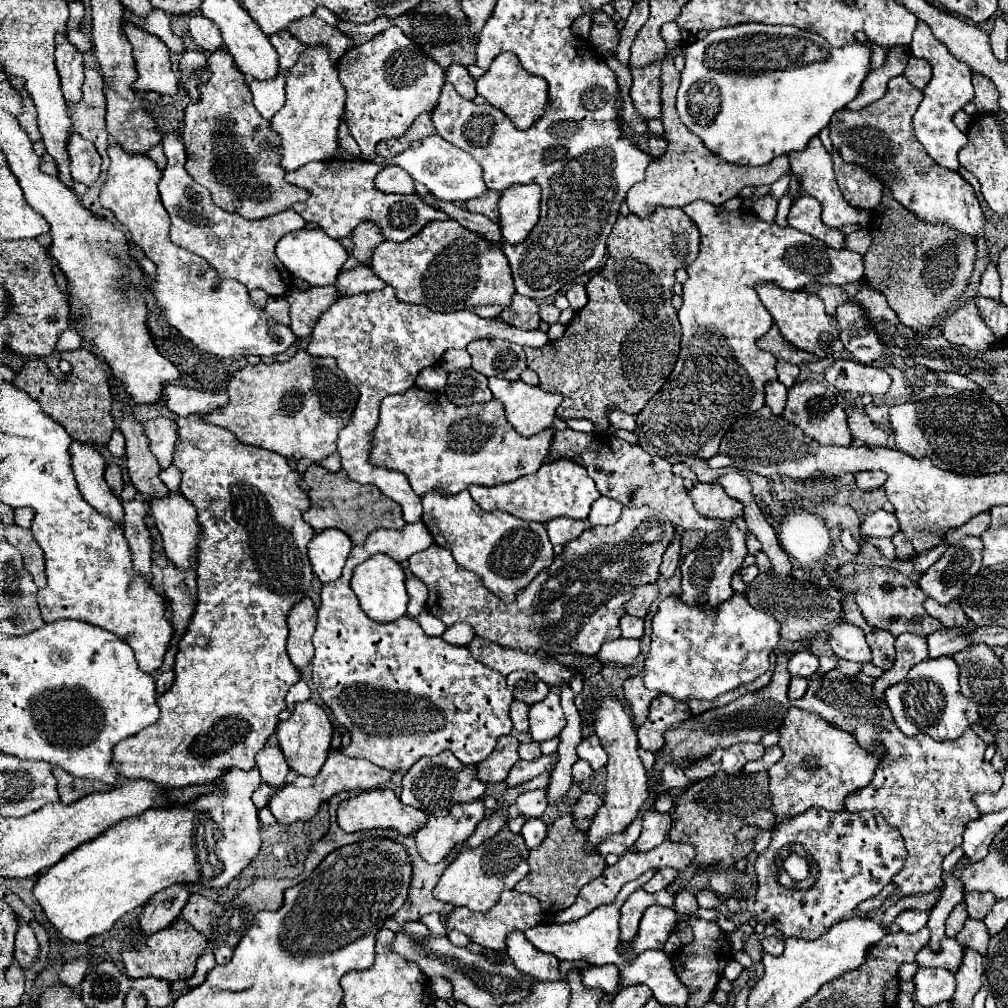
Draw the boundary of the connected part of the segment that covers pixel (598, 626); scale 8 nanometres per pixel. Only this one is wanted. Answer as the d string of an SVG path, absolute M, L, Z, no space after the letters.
M649 506L639 508L625 508L621 518L613 526L593 526L585 530L577 540L571 540L563 554L553 560L553 564L535 576L533 584L527 590L517 594L515 604L505 604L493 592L489 592L481 578L453 560L451 552L443 546L431 544L427 550L417 552L409 558L409 570L419 576L429 588L429 606L437 608L435 614L447 624L453 626L455 622L469 622L477 636L487 638L495 644L519 648L519 650L543 650L547 656L561 656L561 654L587 654L593 656L601 650L605 640L615 640L621 636L619 618L625 614L625 604L631 598L635 586L653 584L659 578L659 566L663 552L667 550L669 542L673 540L673 524L657 510Z

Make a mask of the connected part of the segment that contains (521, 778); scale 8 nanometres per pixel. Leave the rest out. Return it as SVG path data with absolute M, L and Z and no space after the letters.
M551 754L551 756L541 756L539 760L533 760L533 762L523 762L519 760L517 764L513 764L509 776L505 778L503 786L505 788L515 788L519 784L525 784L529 780L533 780L535 776L543 774L545 770L551 770L557 762L557 754Z

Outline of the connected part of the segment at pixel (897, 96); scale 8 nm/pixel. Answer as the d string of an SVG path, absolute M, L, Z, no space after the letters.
M905 76L891 78L887 94L881 100L865 106L863 110L841 110L837 116L833 116L829 124L833 146L841 152L845 162L863 166L877 176L881 184L889 186L893 198L921 220L943 222L961 234L975 238L979 232L983 232L985 216L973 186L961 178L959 172L941 168L913 136L911 118L921 100L923 92L909 84Z

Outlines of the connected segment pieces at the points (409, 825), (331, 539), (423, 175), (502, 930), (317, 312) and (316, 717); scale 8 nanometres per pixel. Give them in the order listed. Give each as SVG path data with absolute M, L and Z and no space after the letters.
M377 788L377 790L369 790L369 792L363 792L363 794L355 796L355 798L349 798L345 802L341 802L341 806L337 810L337 822L345 832L395 830L401 836L407 836L411 832L421 830L427 824L427 814L417 810L417 808L409 808L409 806L401 804L401 800L395 796L393 790Z
M323 530L309 542L309 560L317 578L327 584L341 576L345 560L351 552L353 544L349 536L341 530Z
M437 134L425 136L421 140L421 146L407 148L405 152L397 154L391 160L385 160L381 156L375 156L373 162L379 164L379 166L401 166L403 170L407 170L411 174L413 180L425 184L429 188L429 192L435 198L439 198L439 200L467 202L471 198L481 196L483 192L487 192L487 186L483 182L483 170L477 164L477 160L473 160L467 152L463 152L461 148L455 148L453 144L449 144L447 140L443 140Z
M505 890L501 894L501 900L495 904L495 908L485 914L477 914L469 908L455 908L453 914L447 918L447 928L467 934L475 944L481 944L483 948L505 950L505 936L513 930L533 928L535 924L539 924L541 914L543 912L541 912L541 906L537 904L537 898L533 898L529 894L519 894L515 890Z
M335 286L323 288L307 288L297 290L291 288L285 294L287 302L291 304L291 330L297 338L309 338L319 316L339 298Z
M307 700L307 702L301 702L295 706L295 712L291 714L291 718L287 722L279 722L275 736L277 736L277 744L291 770L295 770L301 776L317 776L321 772L321 766L325 764L329 748L331 748L333 726L331 726L325 710L321 706L317 706L315 702Z

